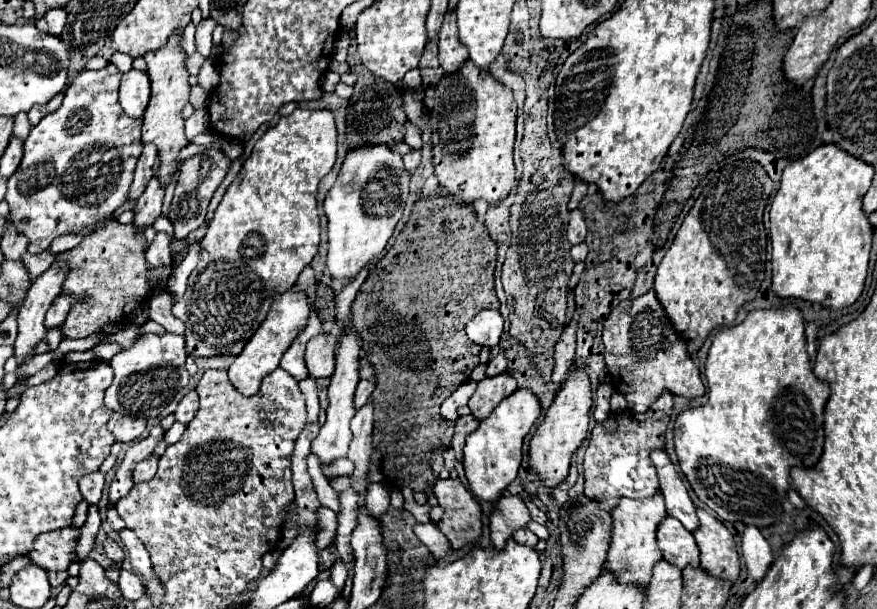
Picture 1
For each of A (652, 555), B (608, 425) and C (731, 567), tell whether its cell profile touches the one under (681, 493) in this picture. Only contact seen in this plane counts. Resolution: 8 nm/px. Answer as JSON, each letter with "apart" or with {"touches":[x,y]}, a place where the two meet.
{"A":{"touches":[664,503]},"B":{"touches":[655,467]},"C":{"touches":[698,520]}}

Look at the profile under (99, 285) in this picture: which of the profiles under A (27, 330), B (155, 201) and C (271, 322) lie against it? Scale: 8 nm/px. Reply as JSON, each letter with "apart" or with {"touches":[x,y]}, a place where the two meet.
{"A":{"touches":[67,272]},"B":{"touches":[137,229]},"C":"apart"}

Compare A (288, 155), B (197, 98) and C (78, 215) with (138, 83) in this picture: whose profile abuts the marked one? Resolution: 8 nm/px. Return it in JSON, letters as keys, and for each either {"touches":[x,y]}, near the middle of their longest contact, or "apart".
{"A":"apart","B":"apart","C":{"touches":[120,104]}}

